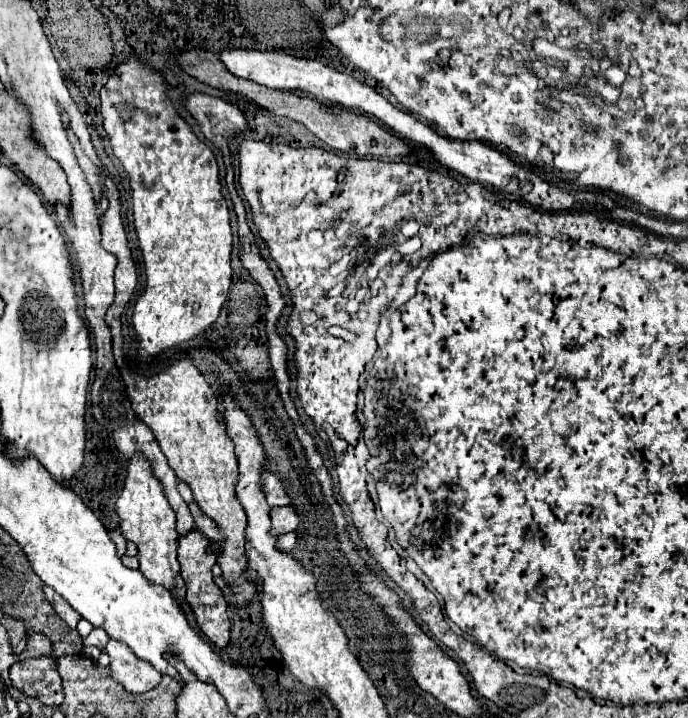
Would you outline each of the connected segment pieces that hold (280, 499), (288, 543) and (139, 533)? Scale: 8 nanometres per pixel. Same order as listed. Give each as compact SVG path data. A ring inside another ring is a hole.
M264 471L262 473L262 487L264 487L264 495L266 495L266 501L274 507L274 505L288 505L290 503L290 497L286 495L282 483L276 479L276 475Z
M290 532L278 536L277 548L282 552L290 552L296 545L296 533Z
M134 455L128 465L128 477L124 491L116 501L116 513L120 517L120 533L126 541L136 543L138 547L138 561L142 575L156 585L164 585L178 605L184 605L184 599L176 593L176 575L178 575L178 533L176 533L176 515L168 505L160 481L152 475L150 463L142 455Z

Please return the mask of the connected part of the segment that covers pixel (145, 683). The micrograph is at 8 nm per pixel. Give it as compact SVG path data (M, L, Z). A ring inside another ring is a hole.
M110 639L106 645L106 653L110 655L110 673L112 677L124 685L130 693L146 693L148 689L160 683L160 671L156 671L148 661L136 659L124 643Z

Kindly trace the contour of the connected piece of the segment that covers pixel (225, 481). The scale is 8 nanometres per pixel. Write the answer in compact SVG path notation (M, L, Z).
M180 359L170 369L152 377L134 377L136 379L128 387L132 409L136 417L144 421L154 433L168 459L168 467L180 481L190 485L198 507L222 529L222 541L212 543L208 553L218 557L222 579L232 591L230 603L234 607L246 607L258 595L258 587L246 575L246 513L236 497L238 459L234 453L234 443L228 437L224 417L220 415L218 399L190 359Z

